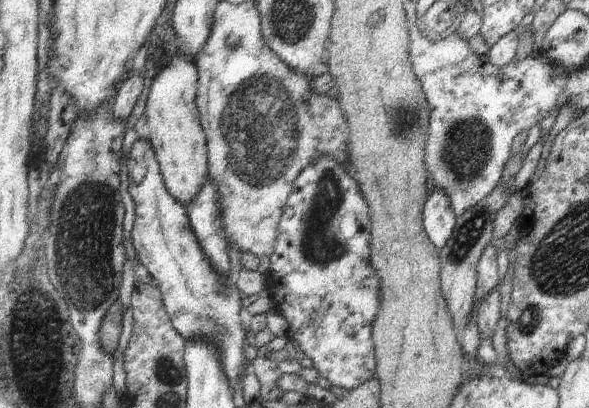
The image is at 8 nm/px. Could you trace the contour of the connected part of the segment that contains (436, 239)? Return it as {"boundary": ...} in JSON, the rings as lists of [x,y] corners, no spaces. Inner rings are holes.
{"boundary":[[[435,189],[428,197],[424,210],[424,229],[437,248],[443,250],[457,227],[457,215],[449,197]]]}

